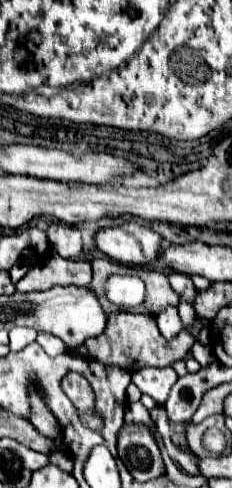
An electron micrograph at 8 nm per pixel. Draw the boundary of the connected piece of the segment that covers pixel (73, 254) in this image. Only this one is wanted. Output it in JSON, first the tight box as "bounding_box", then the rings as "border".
{"bounding_box":[46,223,82,259],"border":[[[50,223],[46,233],[48,233],[50,247],[64,259],[76,259],[80,255],[82,251],[80,229],[64,225],[64,223]]]}

